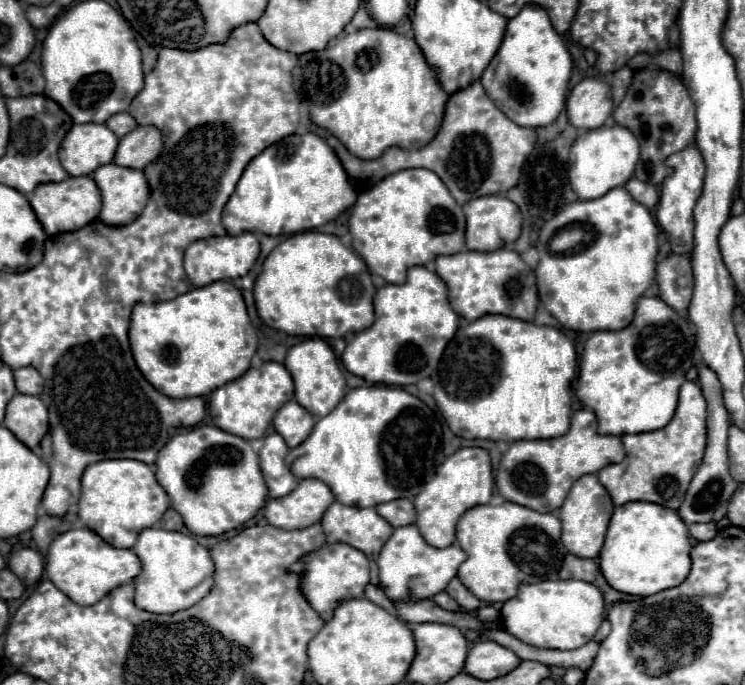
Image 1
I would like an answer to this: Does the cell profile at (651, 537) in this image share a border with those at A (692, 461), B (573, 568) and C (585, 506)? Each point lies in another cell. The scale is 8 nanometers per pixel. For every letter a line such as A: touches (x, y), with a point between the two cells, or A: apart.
A: touches (648, 502)
B: touches (599, 566)
C: touches (605, 534)

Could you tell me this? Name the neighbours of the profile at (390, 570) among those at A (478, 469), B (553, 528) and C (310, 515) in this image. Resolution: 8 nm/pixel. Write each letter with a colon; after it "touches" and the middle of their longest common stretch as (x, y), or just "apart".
A: touches (428, 543)
B: touches (466, 557)
C: apart

